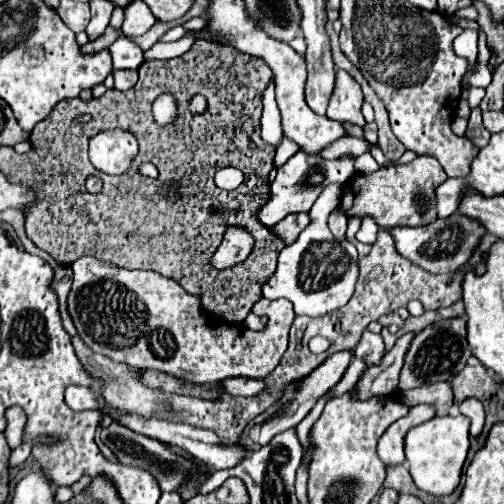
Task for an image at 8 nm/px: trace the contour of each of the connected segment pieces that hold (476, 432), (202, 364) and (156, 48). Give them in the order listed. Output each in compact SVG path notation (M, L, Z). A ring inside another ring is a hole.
M466 398L462 404L460 404L460 412L464 414L464 416L468 416L470 418L470 422L472 422L472 426L470 426L470 436L480 436L480 432L482 432L482 428L484 428L484 406L482 406L482 402L480 400L476 400L476 398Z
M92 256L78 258L72 264L72 288L68 292L68 312L78 330L78 336L84 344L114 362L124 362L134 368L152 368L160 372L168 372L176 378L182 378L190 384L216 384L226 378L266 378L280 362L282 354L288 348L288 330L294 320L293 305L285 298L268 300L261 298L257 301L252 312L267 317L264 332L252 332L244 326L234 326L212 318L200 310L200 298L188 294L178 282L166 278L158 272L146 270L126 270L114 266L110 262L96 260Z
M186 36L186 38L182 38L182 40L178 40L178 42L158 42L158 44L154 44L148 52L144 52L144 58L146 60L156 60L156 58L160 58L160 60L168 60L168 58L176 58L176 56L180 56L180 54L184 54L190 46L192 46L192 42L194 42L194 38L190 38L190 36Z

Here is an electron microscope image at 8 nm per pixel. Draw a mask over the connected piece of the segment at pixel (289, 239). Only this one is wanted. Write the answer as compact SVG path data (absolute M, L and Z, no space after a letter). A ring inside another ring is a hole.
M292 214L286 216L284 220L280 220L276 226L270 228L270 232L274 236L278 236L286 246L296 242L296 238L300 236L300 232L310 224L310 216L308 214Z

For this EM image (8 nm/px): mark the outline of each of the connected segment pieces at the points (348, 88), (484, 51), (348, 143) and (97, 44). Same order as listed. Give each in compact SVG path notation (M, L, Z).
M338 70L336 74L336 92L332 94L332 100L328 104L326 116L330 120L338 122L350 122L356 126L364 126L364 116L362 116L362 90L360 84L344 70Z
M480 27L478 30L478 50L480 50L480 56L478 56L478 64L476 64L476 72L474 74L466 74L466 80L470 82L470 86L480 86L480 88L486 88L492 80L488 68L486 68L486 60L488 60L488 47L486 43L486 35L483 29Z
M346 136L344 140L336 140L336 144L332 144L332 148L326 148L324 156L326 160L338 160L338 158L344 158L344 156L352 156L352 158L358 158L366 152L370 152L370 144L366 140L360 140L360 138L354 138L354 136Z
M108 26L105 32L97 38L94 42L89 42L81 47L83 54L93 54L103 49L109 48L110 44L122 35L122 31L114 30L111 26Z

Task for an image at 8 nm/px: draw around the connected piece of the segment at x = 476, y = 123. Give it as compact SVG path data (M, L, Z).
M478 106L472 108L468 130L466 130L466 138L470 138L478 148L484 148L488 144L488 140L490 140L490 132L482 124L482 110Z

